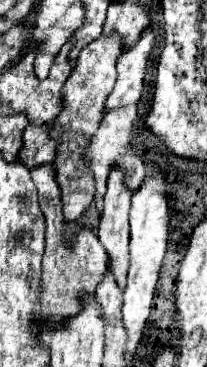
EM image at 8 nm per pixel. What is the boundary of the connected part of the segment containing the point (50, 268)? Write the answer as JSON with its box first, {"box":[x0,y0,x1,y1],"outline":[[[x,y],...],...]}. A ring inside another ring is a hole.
{"box":[30,164,108,324],"outline":[[[40,164],[30,170],[32,182],[38,188],[40,208],[46,218],[46,250],[42,258],[42,272],[40,272],[40,284],[42,284],[42,308],[40,308],[40,324],[54,316],[54,320],[68,318],[76,310],[80,310],[78,298],[84,292],[94,292],[96,282],[100,282],[104,274],[104,266],[108,260],[108,254],[104,246],[100,244],[98,236],[90,228],[82,228],[76,234],[68,232],[68,224],[62,214],[62,194],[60,184],[56,180],[56,168],[54,164]]]}

